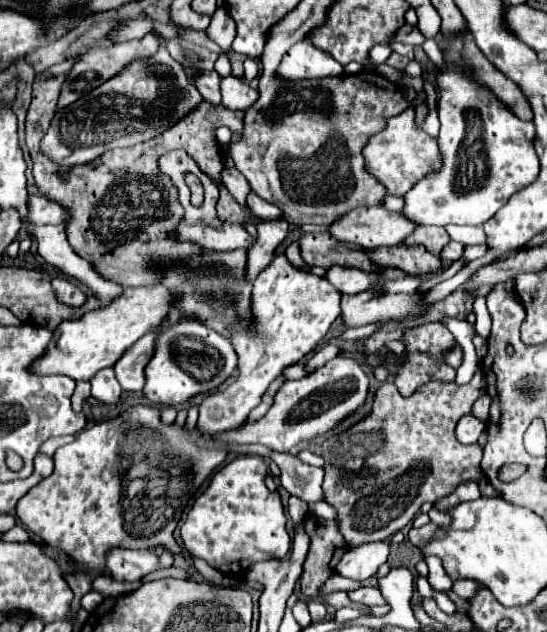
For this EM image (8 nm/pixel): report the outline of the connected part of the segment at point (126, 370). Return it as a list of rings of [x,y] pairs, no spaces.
[[[153,333],[143,335],[143,339],[139,339],[135,345],[131,345],[121,355],[121,359],[115,363],[113,369],[119,379],[121,389],[143,389],[143,385],[145,385],[143,369],[151,359],[153,341],[155,341]]]

